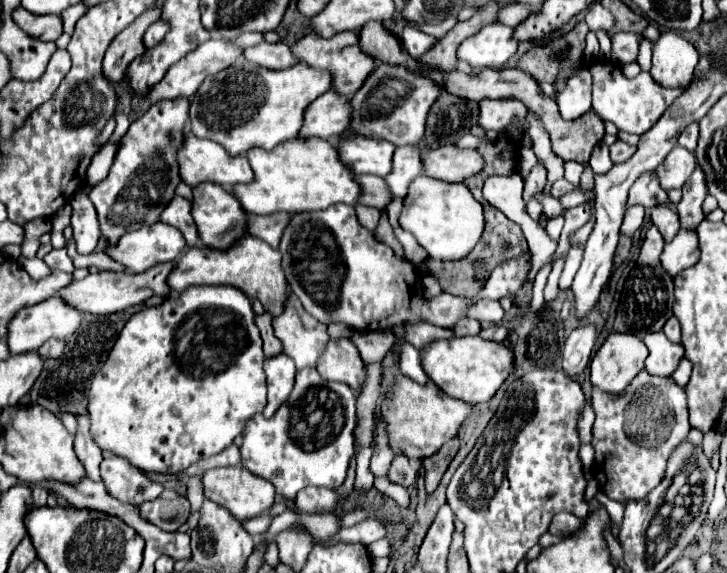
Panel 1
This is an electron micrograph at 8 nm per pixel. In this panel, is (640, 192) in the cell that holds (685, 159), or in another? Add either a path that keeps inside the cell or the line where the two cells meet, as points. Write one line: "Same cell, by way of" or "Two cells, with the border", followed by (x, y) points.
Two cells, with the border (655, 169), (660, 179), (660, 186), (667, 191)

